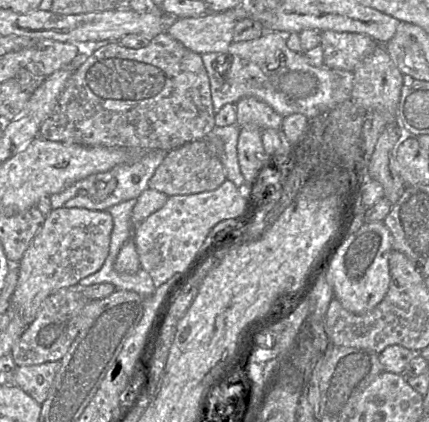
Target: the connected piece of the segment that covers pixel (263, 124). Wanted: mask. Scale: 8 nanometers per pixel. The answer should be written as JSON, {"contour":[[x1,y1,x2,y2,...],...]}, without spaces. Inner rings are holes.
{"contour":[[244,97,235,106,236,125,240,128,246,125,254,125,261,130,281,129,284,117,261,100,255,97]]}

